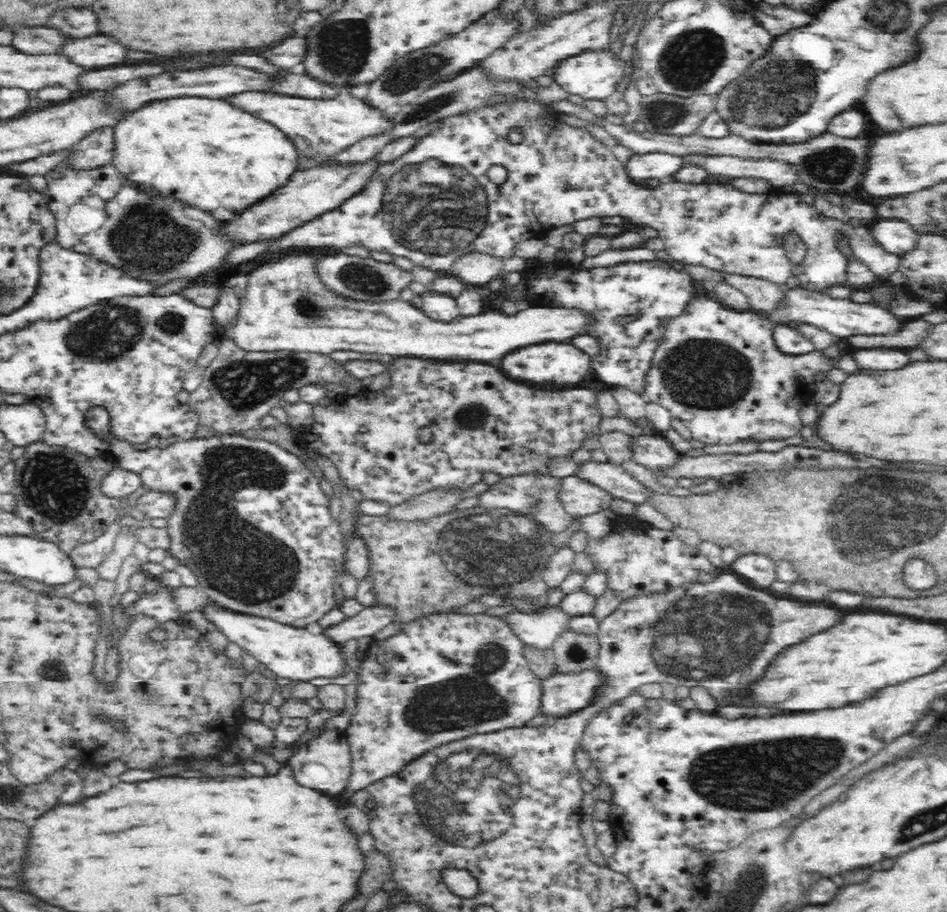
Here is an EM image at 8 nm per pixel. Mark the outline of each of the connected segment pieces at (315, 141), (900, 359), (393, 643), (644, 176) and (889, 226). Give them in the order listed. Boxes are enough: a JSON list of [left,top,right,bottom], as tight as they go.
[[230,90,396,157],[850,348,908,370],[342,608,542,798],[625,153,682,184],[870,219,919,256]]

